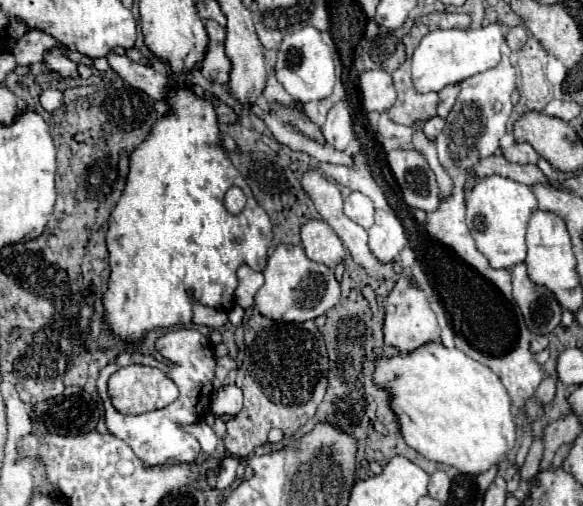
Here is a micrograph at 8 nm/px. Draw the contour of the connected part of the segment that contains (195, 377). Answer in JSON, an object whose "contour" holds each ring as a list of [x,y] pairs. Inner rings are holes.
{"contour":[[[176,329],[176,331],[168,331],[164,333],[158,341],[156,341],[156,349],[158,353],[172,361],[170,366],[164,366],[164,363],[158,363],[154,357],[142,357],[142,355],[128,355],[128,353],[122,353],[114,365],[106,365],[102,371],[100,371],[100,377],[98,377],[98,391],[100,391],[100,397],[104,401],[104,407],[106,407],[106,427],[112,435],[120,437],[122,441],[126,441],[132,451],[144,461],[144,465],[160,465],[160,463],[190,463],[190,461],[196,461],[198,453],[200,453],[200,445],[198,441],[182,431],[184,425],[190,425],[190,423],[196,423],[198,419],[202,419],[206,415],[206,411],[210,408],[210,395],[214,391],[213,381],[216,370],[216,359],[214,359],[214,351],[212,351],[212,345],[210,341],[200,333],[200,331],[194,331],[194,329]],[[134,363],[140,363],[140,365],[147,365],[153,368],[158,368],[163,371],[170,379],[174,381],[179,390],[179,396],[174,403],[170,403],[168,407],[164,409],[158,409],[156,413],[142,413],[142,415],[118,415],[118,411],[112,407],[110,399],[108,399],[108,379],[112,373],[116,373],[120,367],[124,365],[134,365]]]}

